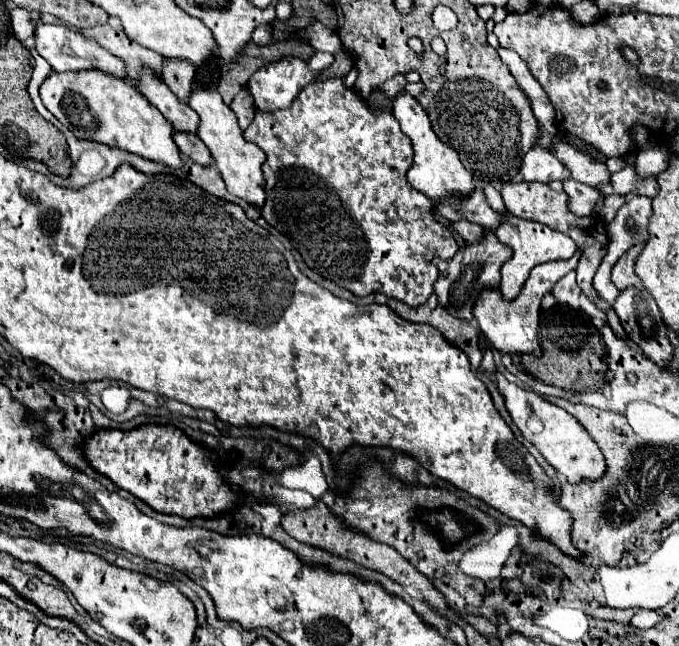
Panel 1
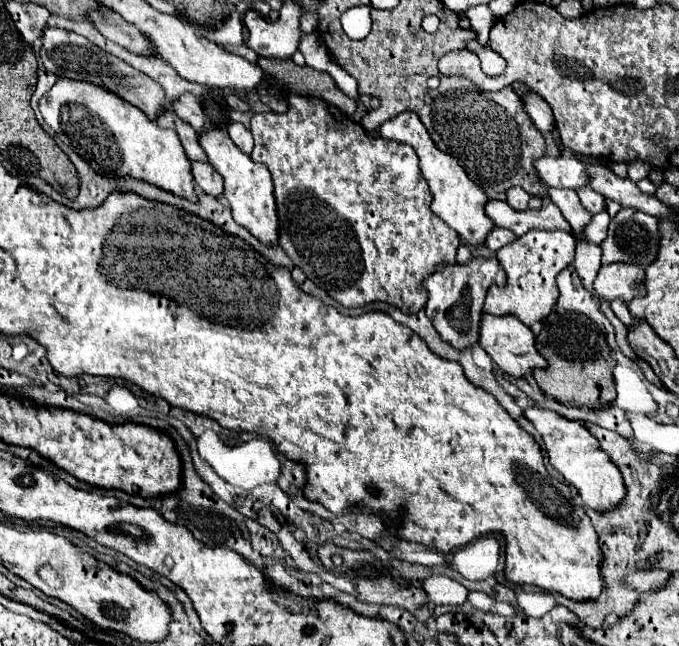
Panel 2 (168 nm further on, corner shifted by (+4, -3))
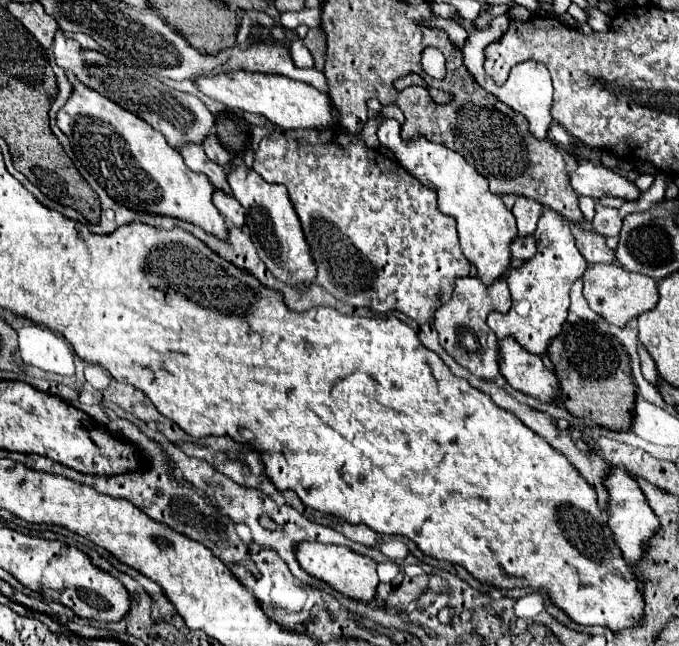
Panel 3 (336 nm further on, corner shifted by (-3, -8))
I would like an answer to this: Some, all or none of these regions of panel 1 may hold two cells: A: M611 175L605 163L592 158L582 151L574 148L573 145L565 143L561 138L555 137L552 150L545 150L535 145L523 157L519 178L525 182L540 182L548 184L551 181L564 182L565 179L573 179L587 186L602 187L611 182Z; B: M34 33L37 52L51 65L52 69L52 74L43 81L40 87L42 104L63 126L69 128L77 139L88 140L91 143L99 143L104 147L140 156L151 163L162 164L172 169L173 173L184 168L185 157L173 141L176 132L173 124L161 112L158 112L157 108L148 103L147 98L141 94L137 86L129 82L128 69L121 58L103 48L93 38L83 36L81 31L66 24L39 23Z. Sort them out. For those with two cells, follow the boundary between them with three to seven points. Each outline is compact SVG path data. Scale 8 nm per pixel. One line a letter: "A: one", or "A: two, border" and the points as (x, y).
A: two, border (552, 150), (552, 153), (566, 166), (570, 173), (570, 178)
B: two, border (52, 71), (100, 70), (105, 74), (128, 81)

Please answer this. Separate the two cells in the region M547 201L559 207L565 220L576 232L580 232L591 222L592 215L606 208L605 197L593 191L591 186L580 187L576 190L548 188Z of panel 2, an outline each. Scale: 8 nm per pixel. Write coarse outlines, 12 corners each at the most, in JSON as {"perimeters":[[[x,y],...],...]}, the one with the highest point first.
{"perimeters":[[[591,186],[576,189],[591,216],[606,208],[605,197]],[[548,188],[547,201],[559,207],[573,231],[591,222],[576,190]]]}

